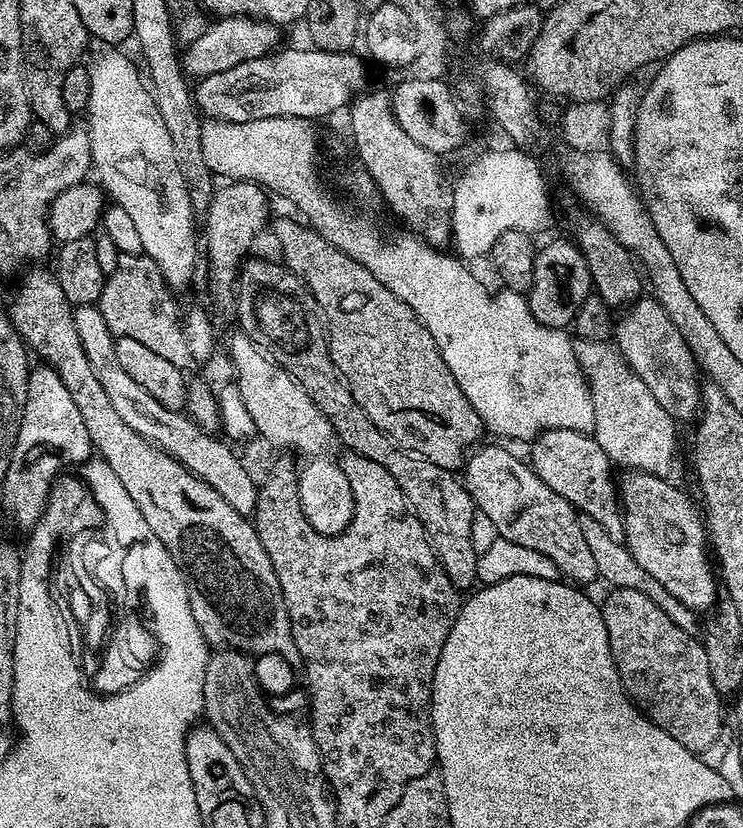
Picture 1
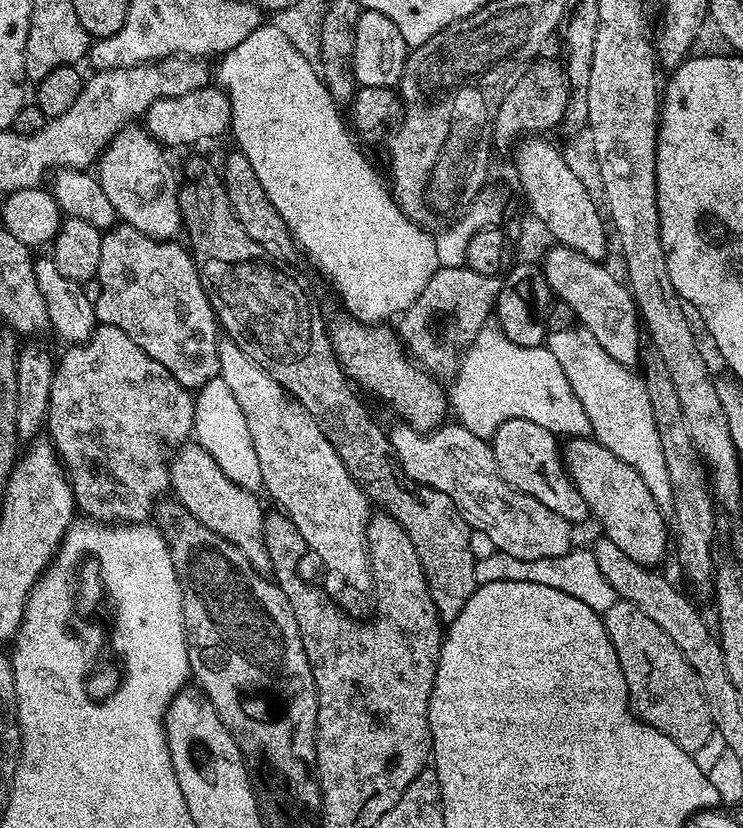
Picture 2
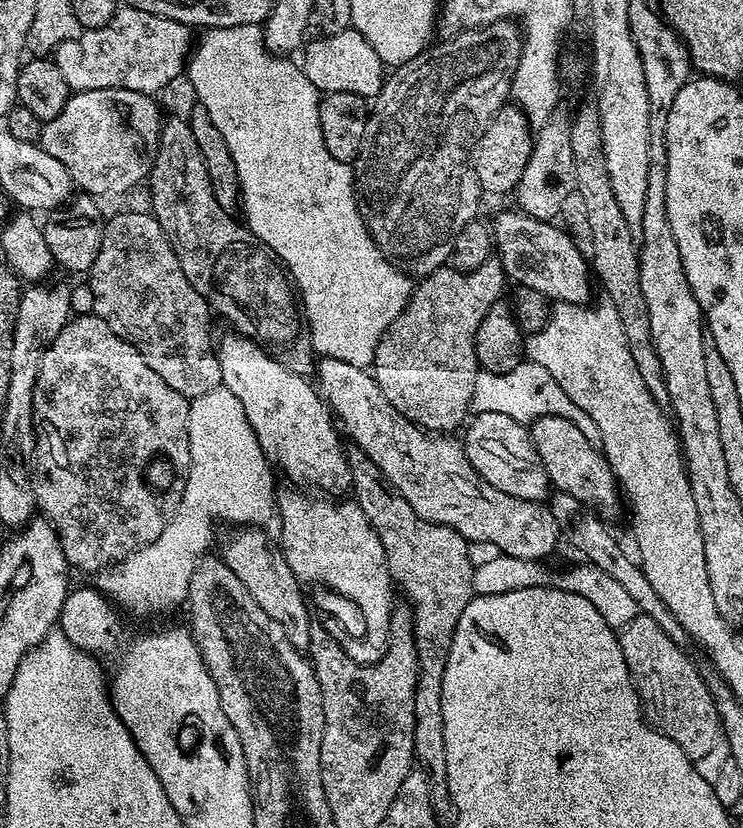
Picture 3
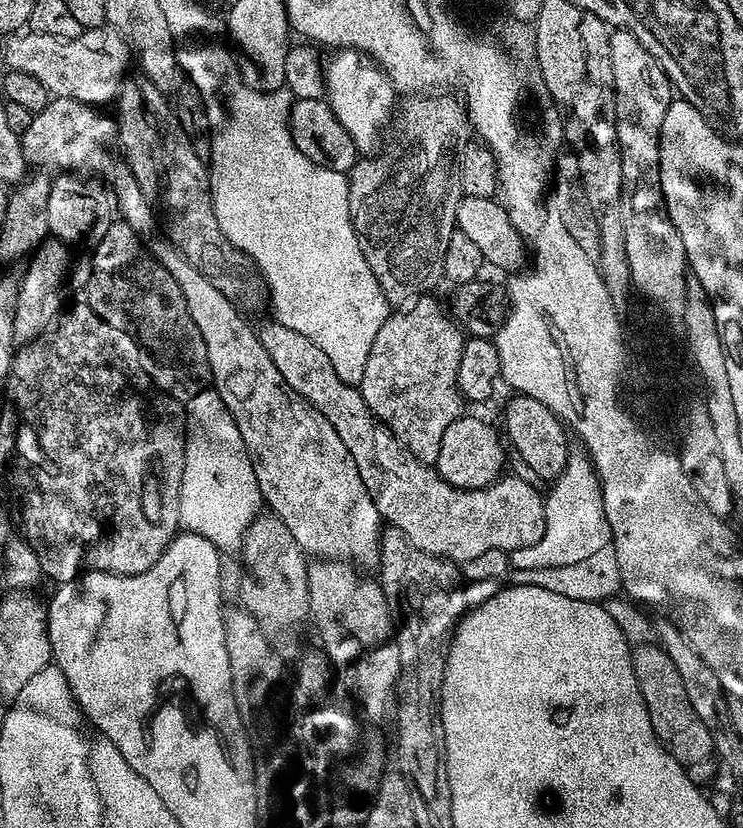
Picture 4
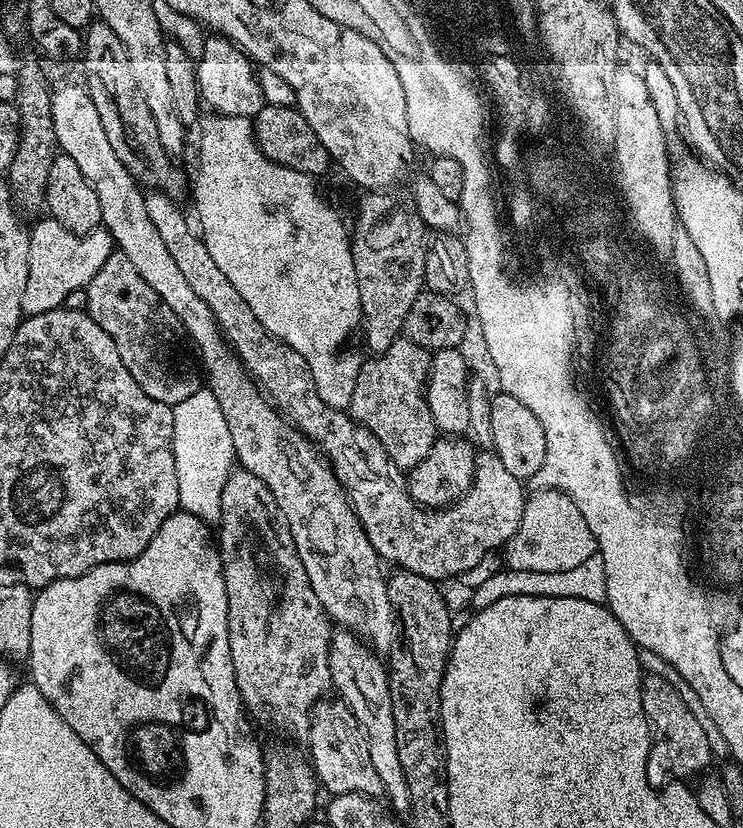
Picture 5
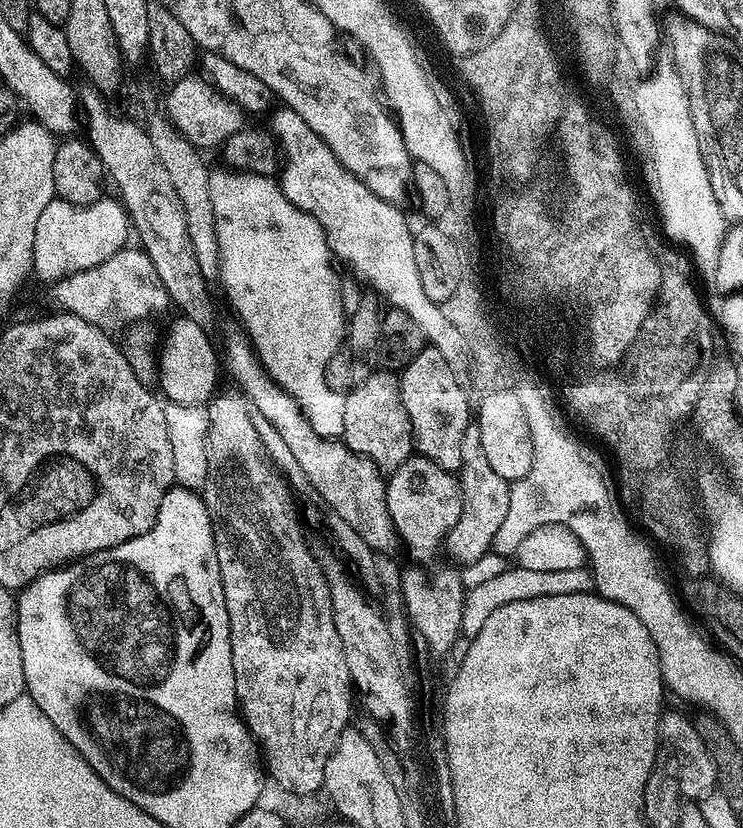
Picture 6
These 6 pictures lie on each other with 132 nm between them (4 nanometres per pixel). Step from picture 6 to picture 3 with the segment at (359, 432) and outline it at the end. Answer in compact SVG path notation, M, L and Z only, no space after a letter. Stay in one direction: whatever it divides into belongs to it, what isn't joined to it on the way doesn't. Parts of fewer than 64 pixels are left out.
M493 258L473 272L441 266L423 279L415 285L399 318L380 339L370 371L386 400L419 428L433 434L452 434L460 423L460 427L465 423L472 408L478 375L478 326L482 326L490 306L503 297L500 295L506 277L499 259Z

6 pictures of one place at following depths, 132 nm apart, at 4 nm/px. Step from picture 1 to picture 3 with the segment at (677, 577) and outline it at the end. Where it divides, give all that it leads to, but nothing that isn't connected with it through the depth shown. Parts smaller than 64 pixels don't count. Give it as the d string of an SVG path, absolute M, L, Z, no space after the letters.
M560 416L538 417L530 424L530 431L542 458L542 466L546 466L549 485L573 495L589 509L604 514L608 508L608 496L617 495L618 481L603 451L588 442L577 426Z

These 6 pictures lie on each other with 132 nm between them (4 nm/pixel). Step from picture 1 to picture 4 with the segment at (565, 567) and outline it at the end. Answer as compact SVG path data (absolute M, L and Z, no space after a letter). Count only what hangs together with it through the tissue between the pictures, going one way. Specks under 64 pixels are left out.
M269 322L263 329L259 329L258 335L262 346L266 350L266 354L270 354L270 358L274 362L274 366L278 366L278 374L282 374L285 384L292 389L293 392L308 404L313 404L320 413L330 422L330 426L334 426L334 430L338 430L338 438L342 438L342 446L346 446L346 450L350 450L350 458L354 458L354 466L358 466L358 474L362 474L362 482L366 482L366 490L370 490L370 498L374 498L374 506L378 506L378 514L381 521L385 525L402 530L402 534L408 541L413 544L418 550L422 550L431 556L441 556L444 560L450 560L457 566L463 566L466 562L470 562L470 558L478 558L478 554L482 554L485 550L502 550L506 553L517 551L519 548L528 548L534 546L542 538L544 528L544 499L545 497L532 485L527 485L526 482L518 476L511 474L505 475L503 478L496 481L495 484L489 484L487 488L455 488L450 486L444 480L440 479L435 467L424 464L420 460L416 460L400 445L395 436L387 426L384 425L377 416L372 413L366 406L366 402L362 398L359 387L342 382L342 378L338 378L338 374L334 370L334 366L330 366L330 358L326 358L326 354L322 354L322 350L318 350L318 346L314 346L314 342L310 342L310 338L302 338L302 334L298 334L298 330L290 330L286 326L275 322Z

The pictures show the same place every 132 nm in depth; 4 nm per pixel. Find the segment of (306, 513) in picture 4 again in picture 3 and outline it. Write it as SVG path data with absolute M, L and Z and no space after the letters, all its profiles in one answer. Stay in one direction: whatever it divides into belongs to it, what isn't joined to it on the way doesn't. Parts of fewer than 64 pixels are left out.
M231 330L225 332L215 345L221 364L221 385L242 402L269 464L280 467L293 485L307 486L324 494L347 493L352 487L348 454L345 445L340 445L337 421L313 381L286 370L286 366L270 358L253 340Z

